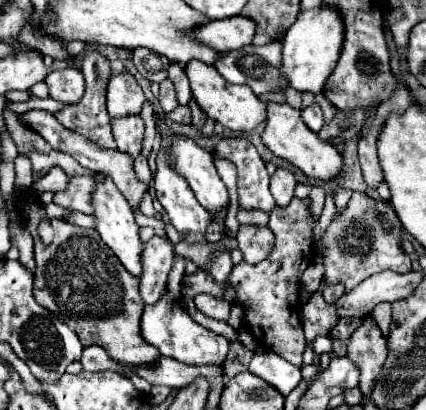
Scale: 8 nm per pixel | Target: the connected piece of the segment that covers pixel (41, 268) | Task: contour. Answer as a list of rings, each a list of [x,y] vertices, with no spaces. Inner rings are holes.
[[[34,193],[16,195],[16,207],[24,213],[24,225],[34,237],[34,299],[54,313],[80,337],[82,345],[100,345],[108,355],[128,367],[154,365],[160,351],[144,341],[140,333],[140,317],[144,301],[138,293],[140,279],[130,275],[108,245],[102,245],[98,231],[82,229],[62,219],[52,219],[56,237],[54,243],[44,247],[36,233],[38,223],[44,219],[34,213]]]

